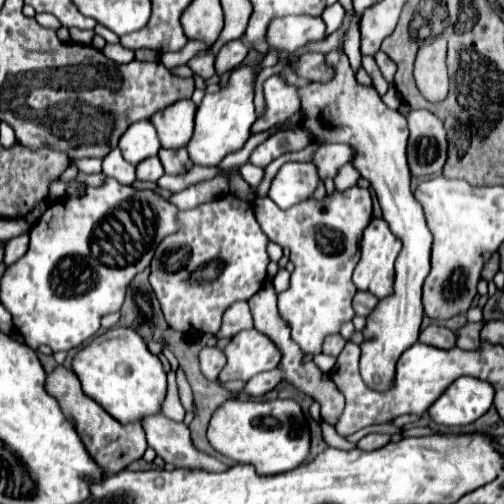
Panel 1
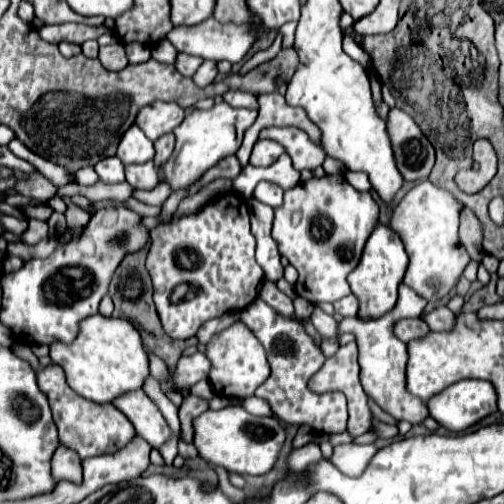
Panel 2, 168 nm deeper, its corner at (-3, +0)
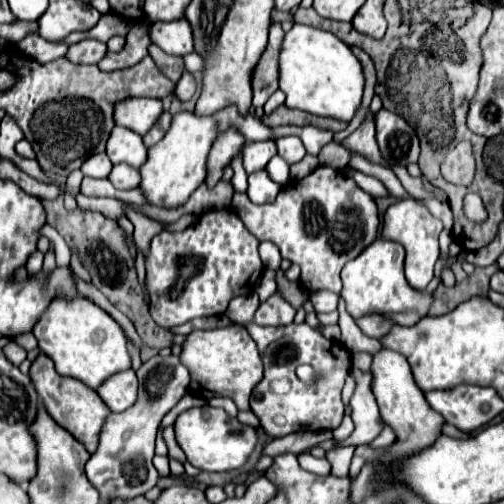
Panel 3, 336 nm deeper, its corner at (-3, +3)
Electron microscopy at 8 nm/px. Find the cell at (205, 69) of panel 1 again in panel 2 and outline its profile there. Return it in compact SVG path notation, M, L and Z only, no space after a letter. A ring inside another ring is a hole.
M179 53L179 57L177 57L177 71L181 73L181 75L185 75L185 77L193 77L195 75L195 71L201 67L201 63L203 63L203 59L201 57L193 57L193 55L185 55L185 53Z

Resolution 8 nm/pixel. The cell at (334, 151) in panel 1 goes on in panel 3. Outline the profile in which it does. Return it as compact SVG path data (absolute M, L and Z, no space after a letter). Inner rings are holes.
M283 136L281 138L281 156L285 162L295 164L305 156L305 148L297 136Z

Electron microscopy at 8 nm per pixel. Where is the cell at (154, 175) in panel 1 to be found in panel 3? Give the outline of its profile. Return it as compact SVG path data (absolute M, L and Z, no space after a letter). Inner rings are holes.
M117 164L113 166L111 174L107 176L111 180L111 184L117 188L117 190L131 190L131 188L137 188L139 186L139 172L127 164Z

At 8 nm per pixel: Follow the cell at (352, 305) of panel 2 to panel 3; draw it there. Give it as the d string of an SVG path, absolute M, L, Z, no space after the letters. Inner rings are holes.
M311 292L309 300L311 300L315 312L321 314L321 312L333 312L333 310L337 310L339 296L333 294L333 292Z

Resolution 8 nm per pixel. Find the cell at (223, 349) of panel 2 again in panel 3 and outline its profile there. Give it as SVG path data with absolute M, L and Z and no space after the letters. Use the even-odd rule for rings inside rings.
M243 326L195 330L187 334L179 360L189 368L191 380L195 380L203 390L209 390L213 396L231 398L239 410L249 410L251 392L263 378L263 362L253 338Z

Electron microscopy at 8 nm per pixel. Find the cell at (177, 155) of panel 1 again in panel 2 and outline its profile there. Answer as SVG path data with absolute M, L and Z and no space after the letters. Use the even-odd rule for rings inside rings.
M163 135L163 139L157 139L155 141L155 165L161 167L169 161L169 157L173 155L173 149L175 149L175 135Z

